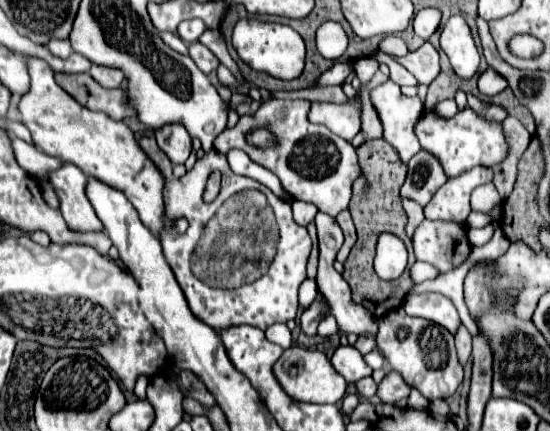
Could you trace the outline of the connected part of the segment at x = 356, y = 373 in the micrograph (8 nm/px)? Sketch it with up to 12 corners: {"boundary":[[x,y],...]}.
{"boundary":[[339,346],[330,362],[349,384],[371,376],[353,346]]}

